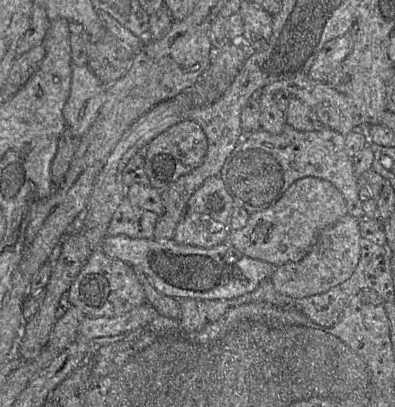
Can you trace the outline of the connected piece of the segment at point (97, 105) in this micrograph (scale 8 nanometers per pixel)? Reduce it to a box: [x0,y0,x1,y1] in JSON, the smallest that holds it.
[63,62,106,137]

